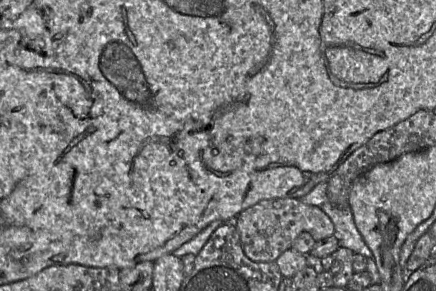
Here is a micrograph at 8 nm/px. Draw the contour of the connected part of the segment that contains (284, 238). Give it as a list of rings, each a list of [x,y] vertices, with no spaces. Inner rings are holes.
[[[279,198],[260,201],[242,211],[234,220],[245,255],[254,262],[273,262],[302,233],[308,232],[315,241],[332,236],[335,228],[331,219],[319,207],[302,203],[299,198]]]

